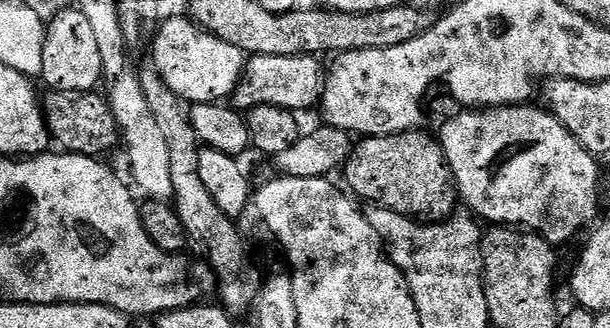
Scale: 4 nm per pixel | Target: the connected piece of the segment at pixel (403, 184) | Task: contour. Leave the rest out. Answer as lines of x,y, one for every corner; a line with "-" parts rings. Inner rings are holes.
427,131
362,138
351,150
346,173
346,188
360,202
379,205
402,217
410,217
420,223
442,223
456,212
455,176
442,144
436,138
434,141

